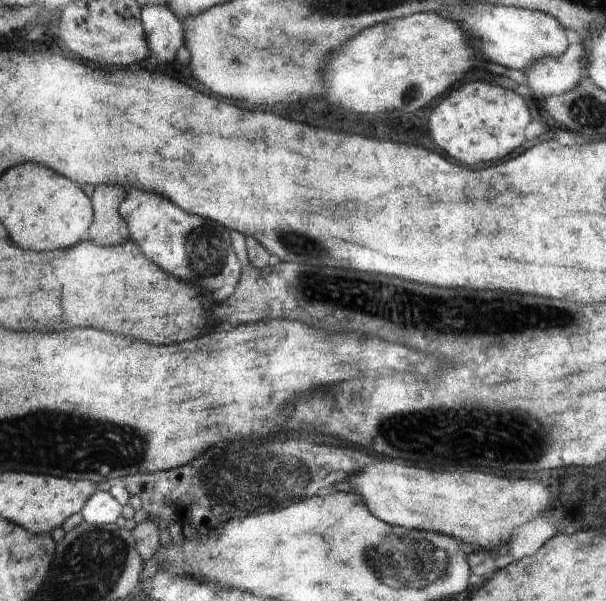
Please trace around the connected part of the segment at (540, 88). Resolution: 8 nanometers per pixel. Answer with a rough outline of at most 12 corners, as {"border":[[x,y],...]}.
{"border":[[572,43],[562,57],[527,70],[539,98],[570,92],[588,76],[588,50]]}

